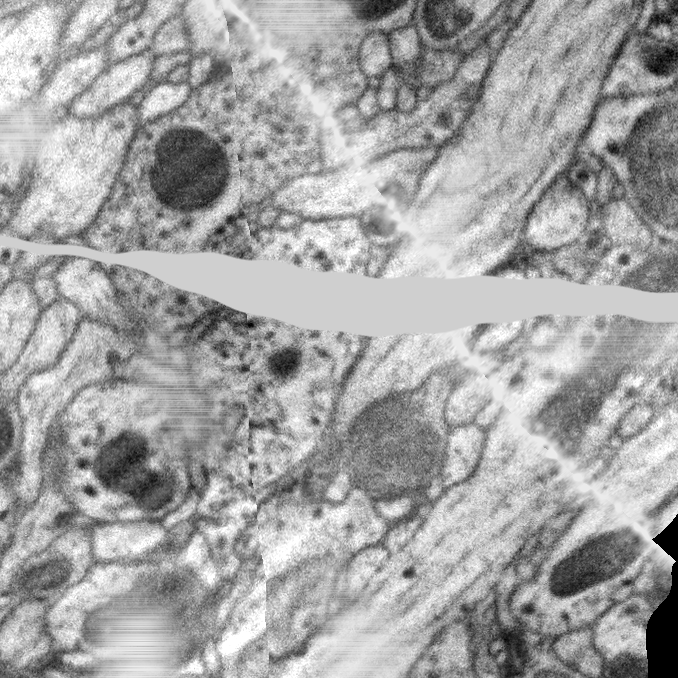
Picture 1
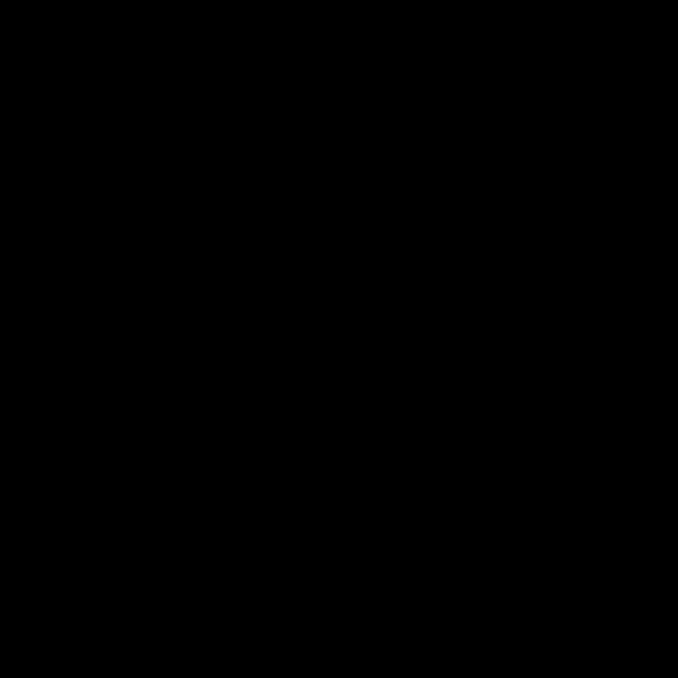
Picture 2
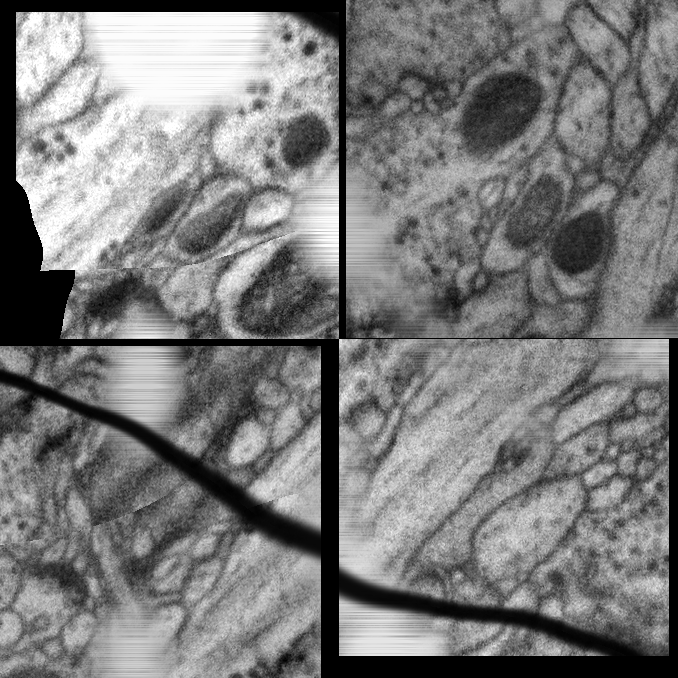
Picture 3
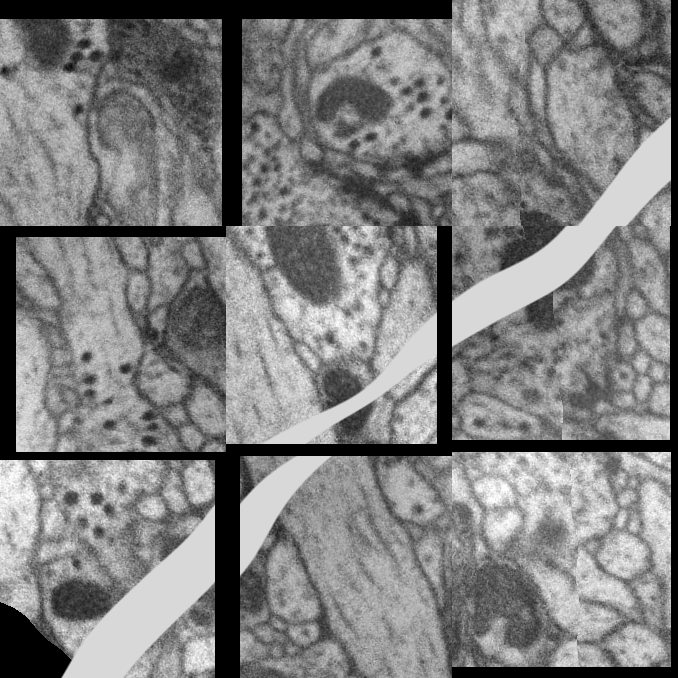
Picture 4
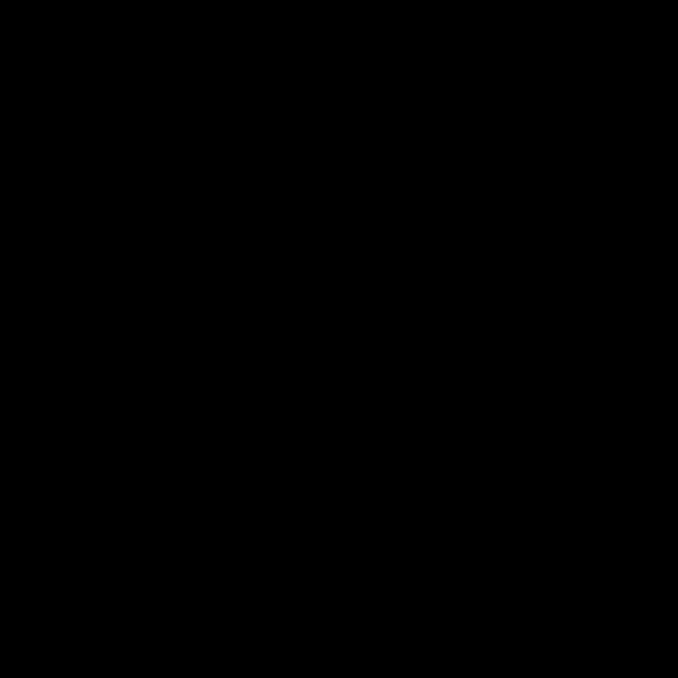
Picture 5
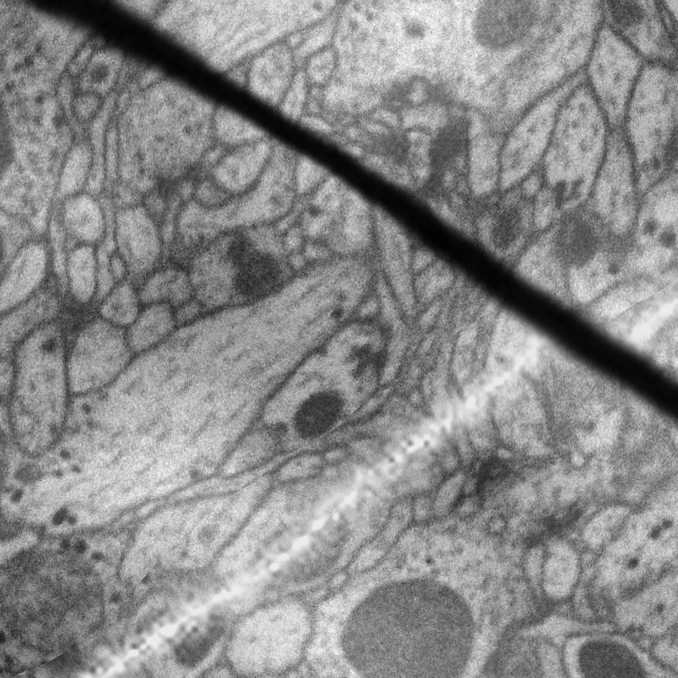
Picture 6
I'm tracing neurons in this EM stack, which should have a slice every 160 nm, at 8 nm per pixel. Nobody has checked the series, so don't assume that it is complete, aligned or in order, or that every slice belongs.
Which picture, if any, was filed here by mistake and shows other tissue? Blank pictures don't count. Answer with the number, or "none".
none

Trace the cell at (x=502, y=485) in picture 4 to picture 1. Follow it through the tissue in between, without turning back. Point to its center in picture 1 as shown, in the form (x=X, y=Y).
(x=374, y=56)

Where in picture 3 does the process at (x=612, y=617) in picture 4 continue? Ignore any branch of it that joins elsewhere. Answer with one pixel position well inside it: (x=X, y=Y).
(x=583, y=125)

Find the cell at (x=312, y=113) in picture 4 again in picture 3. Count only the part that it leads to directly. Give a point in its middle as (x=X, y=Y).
(x=280, y=103)

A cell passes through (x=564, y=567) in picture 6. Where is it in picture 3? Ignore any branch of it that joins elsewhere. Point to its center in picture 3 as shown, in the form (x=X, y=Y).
(x=163, y=623)

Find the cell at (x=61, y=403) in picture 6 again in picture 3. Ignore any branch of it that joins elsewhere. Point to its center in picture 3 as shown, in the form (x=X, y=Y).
(x=52, y=39)

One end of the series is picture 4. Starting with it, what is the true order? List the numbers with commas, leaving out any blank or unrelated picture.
4, 1, 3, 6

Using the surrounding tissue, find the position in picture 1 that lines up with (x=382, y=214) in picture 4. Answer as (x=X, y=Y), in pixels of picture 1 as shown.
(x=203, y=389)

